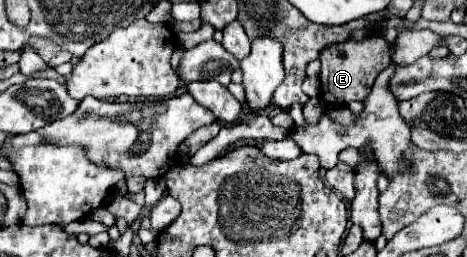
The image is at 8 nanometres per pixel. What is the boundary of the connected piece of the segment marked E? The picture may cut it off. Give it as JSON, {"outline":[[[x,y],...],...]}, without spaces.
{"outline":[[[372,33],[372,35],[364,37],[362,41],[350,39],[342,45],[330,45],[330,47],[322,49],[320,63],[322,63],[320,99],[326,101],[328,105],[346,107],[354,99],[368,97],[368,93],[376,81],[376,75],[390,63],[390,43],[380,33]]]}

